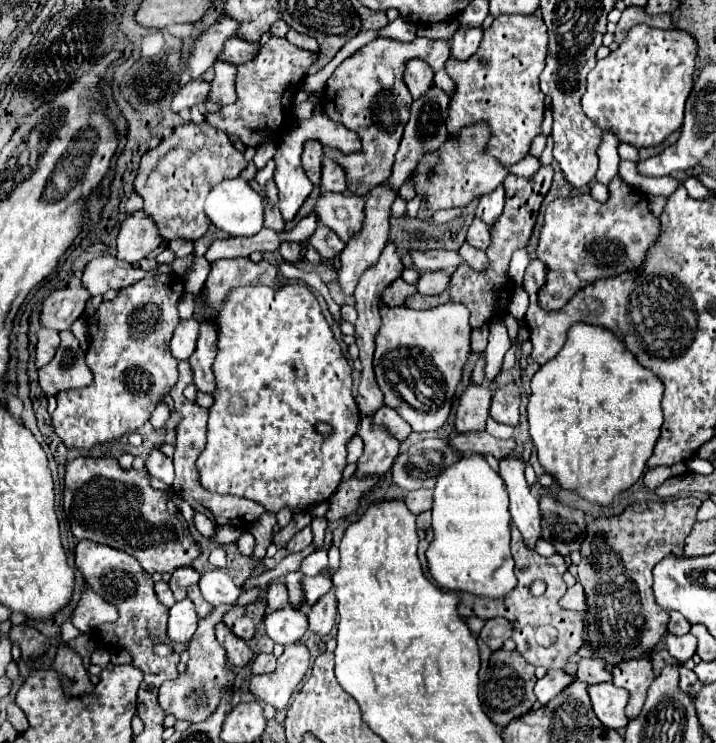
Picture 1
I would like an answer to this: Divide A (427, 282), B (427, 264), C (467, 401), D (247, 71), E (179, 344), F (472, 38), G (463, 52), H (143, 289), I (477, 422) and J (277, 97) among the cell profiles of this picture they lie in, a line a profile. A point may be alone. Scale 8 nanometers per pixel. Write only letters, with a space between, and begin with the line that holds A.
A
B
C I
D J
E
F G
H

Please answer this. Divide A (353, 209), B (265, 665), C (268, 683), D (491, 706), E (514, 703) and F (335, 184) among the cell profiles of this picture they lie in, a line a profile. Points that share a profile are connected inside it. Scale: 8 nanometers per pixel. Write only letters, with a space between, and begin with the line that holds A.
A
B
C
D E
F

